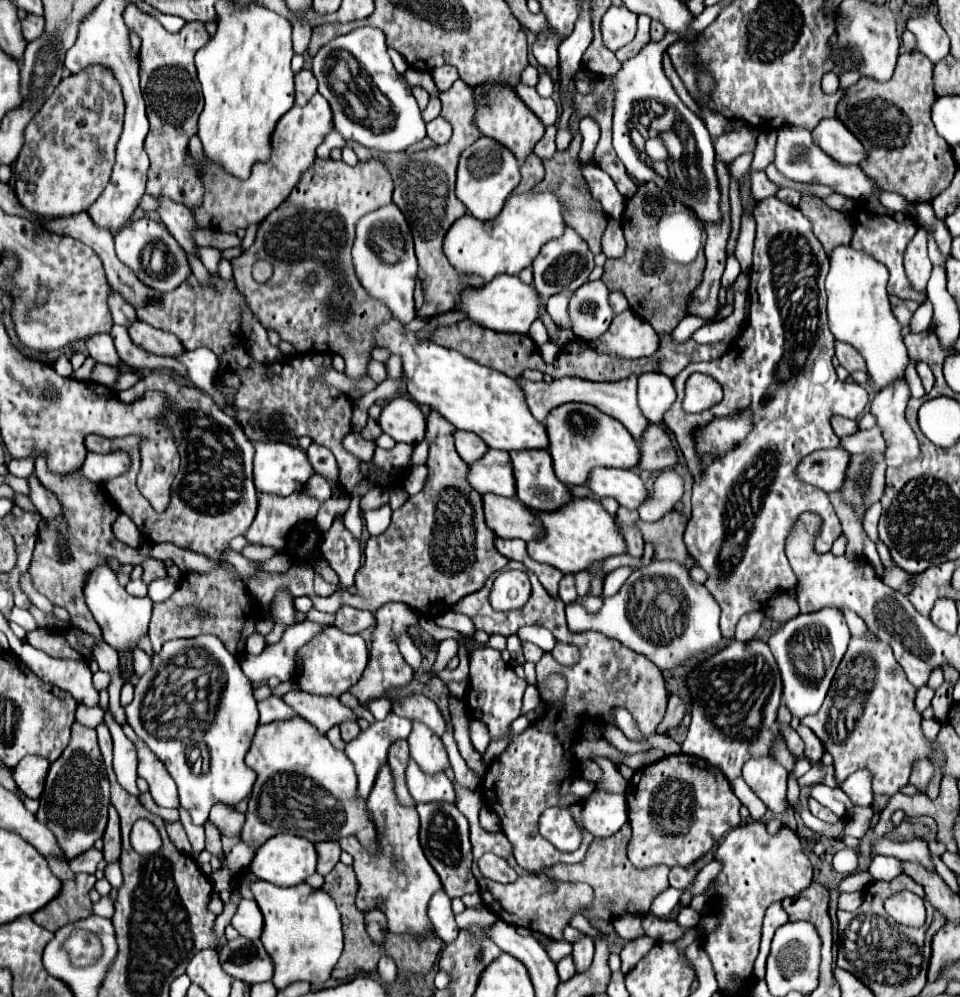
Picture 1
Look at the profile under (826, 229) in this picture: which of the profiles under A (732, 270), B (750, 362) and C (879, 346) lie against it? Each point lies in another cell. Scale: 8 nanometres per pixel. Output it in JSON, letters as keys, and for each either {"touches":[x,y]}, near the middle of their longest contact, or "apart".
{"A":"apart","B":{"touches":[805,216]},"C":{"touches":[838,246]}}

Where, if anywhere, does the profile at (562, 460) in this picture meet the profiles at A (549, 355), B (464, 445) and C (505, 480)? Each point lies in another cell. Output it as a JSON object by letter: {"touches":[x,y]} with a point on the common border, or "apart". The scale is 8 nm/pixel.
{"A":"apart","B":"apart","C":"apart"}

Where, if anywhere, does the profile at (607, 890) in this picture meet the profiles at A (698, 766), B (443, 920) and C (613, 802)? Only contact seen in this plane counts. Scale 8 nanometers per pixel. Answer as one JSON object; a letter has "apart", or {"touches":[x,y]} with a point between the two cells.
{"A":{"touches":[630,860]},"B":"apart","C":{"touches":[611,834]}}

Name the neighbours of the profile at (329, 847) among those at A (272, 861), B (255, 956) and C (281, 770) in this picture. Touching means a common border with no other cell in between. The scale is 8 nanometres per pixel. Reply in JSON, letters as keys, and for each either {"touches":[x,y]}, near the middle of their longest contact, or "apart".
{"A":{"touches":[317,857]},"B":"apart","C":{"touches":[327,840]}}

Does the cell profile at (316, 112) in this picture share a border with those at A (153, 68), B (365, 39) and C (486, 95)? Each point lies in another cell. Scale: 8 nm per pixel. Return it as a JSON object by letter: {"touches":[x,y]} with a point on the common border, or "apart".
{"A":{"touches":[201,179]},"B":{"touches":[329,107]},"C":"apart"}

